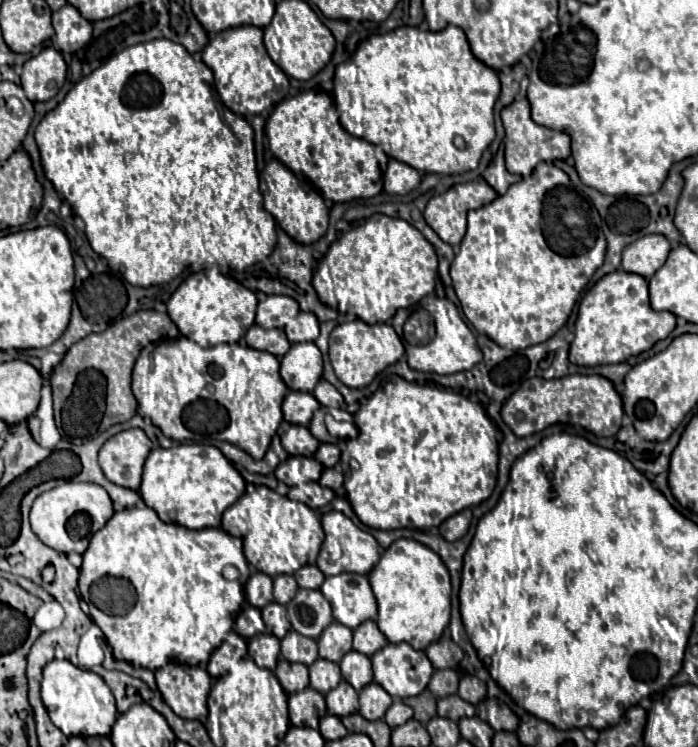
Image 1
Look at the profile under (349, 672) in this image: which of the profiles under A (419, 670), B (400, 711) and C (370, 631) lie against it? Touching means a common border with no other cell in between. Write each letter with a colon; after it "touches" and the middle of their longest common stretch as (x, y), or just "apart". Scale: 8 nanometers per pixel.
A: touches (372, 669)
B: apart
C: touches (361, 653)

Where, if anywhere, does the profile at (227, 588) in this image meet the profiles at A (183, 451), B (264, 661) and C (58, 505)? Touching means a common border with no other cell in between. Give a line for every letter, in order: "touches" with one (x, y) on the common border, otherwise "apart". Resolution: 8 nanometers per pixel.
A: touches (179, 524)
B: touches (247, 647)
C: touches (107, 520)

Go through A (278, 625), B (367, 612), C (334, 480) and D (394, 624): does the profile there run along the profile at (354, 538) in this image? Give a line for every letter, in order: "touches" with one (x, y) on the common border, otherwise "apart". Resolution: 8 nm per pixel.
A: apart
B: touches (347, 572)
C: apart
D: touches (376, 563)

